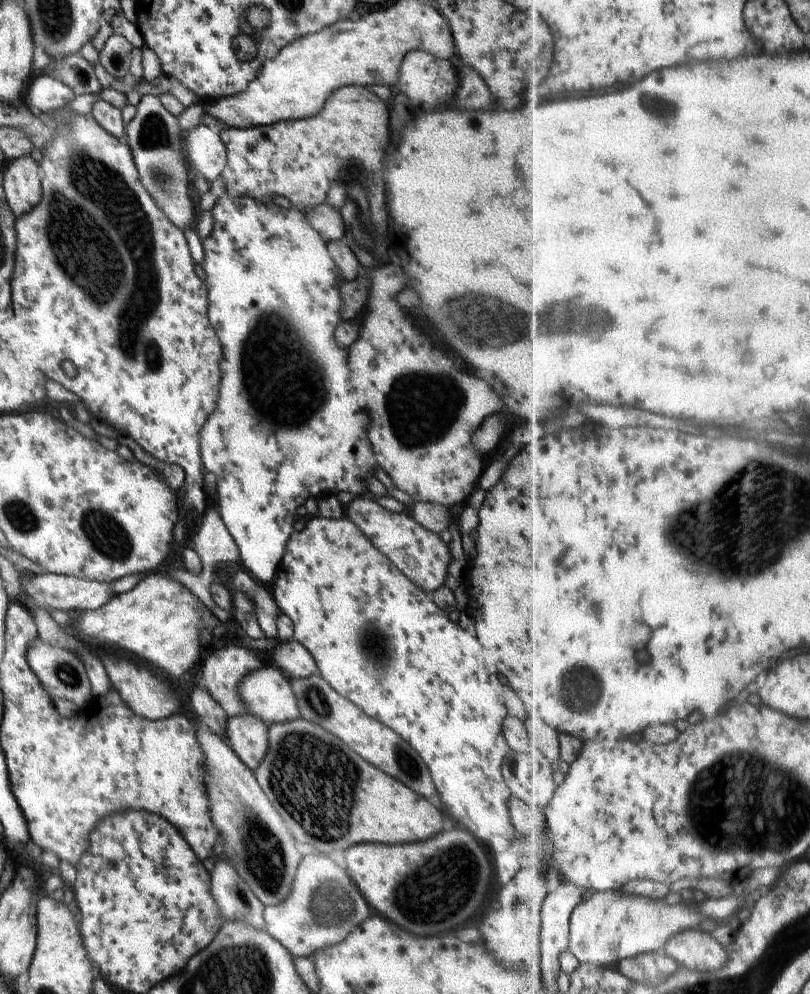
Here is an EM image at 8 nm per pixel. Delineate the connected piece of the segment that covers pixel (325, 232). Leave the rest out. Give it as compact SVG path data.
M326 203L318 204L318 208L312 208L303 214L308 224L322 236L322 240L326 243L330 240L340 240L344 236L344 222L336 212L336 208L332 210Z

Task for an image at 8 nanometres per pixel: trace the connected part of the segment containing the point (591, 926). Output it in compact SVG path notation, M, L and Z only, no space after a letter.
M598 892L583 898L572 914L571 943L569 951L581 960L581 964L617 967L622 960L646 953L665 951L667 944L686 930L700 929L706 914L684 906L671 904L666 898L648 898L628 892Z

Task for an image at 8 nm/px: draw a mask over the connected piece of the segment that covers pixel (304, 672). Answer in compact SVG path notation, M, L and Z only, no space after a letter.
M294 639L278 644L272 652L276 666L291 678L308 678L319 670L307 648Z

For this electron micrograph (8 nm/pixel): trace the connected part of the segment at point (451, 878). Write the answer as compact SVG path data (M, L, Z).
M467 830L442 831L430 840L408 844L356 844L341 853L342 860L346 863L350 880L358 887L366 902L382 916L390 918L394 924L414 932L415 935L430 936L436 932L456 930L458 926L470 922L476 914L476 906L480 900L486 898L492 880L492 866L488 862L486 852L476 842L473 834Z

